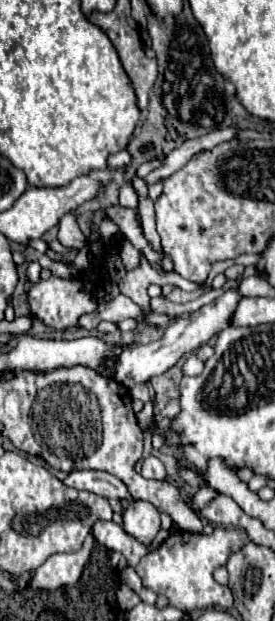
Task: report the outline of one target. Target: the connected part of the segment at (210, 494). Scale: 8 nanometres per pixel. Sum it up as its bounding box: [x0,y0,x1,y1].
[188,486,218,512]

